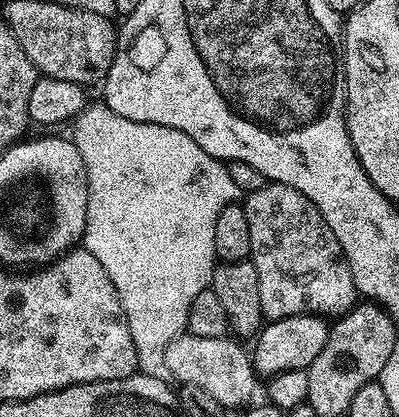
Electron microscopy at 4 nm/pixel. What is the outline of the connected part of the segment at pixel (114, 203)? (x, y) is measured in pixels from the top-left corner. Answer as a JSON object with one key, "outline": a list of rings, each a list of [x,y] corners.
{"outline":[[[103,101],[88,104],[86,109],[74,120],[71,139],[76,143],[79,155],[83,155],[83,163],[87,171],[87,183],[89,184],[89,199],[87,201],[87,223],[85,224],[85,236],[83,248],[91,251],[95,259],[103,266],[103,271],[115,283],[115,291],[119,295],[119,303],[125,309],[125,313],[141,313],[141,305],[145,305],[145,313],[173,313],[173,305],[192,305],[195,299],[207,288],[210,288],[213,271],[219,258],[215,251],[215,223],[219,219],[219,211],[223,207],[234,204],[242,196],[239,187],[235,187],[235,179],[231,179],[231,171],[226,162],[215,159],[191,139],[183,131],[175,131],[175,127],[163,127],[159,123],[143,121],[133,115],[117,113],[107,108]]]}

